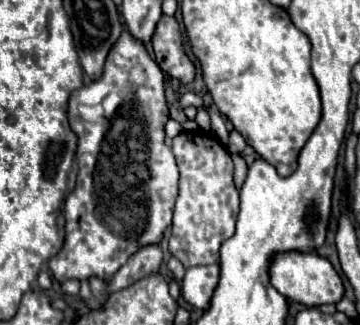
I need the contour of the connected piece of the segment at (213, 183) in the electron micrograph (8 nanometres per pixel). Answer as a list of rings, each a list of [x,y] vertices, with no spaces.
[[[201,131],[179,133],[173,139],[173,155],[177,159],[181,179],[173,211],[169,253],[177,257],[185,269],[217,263],[219,247],[233,235],[239,213],[239,191],[233,187],[233,161],[211,133]]]

